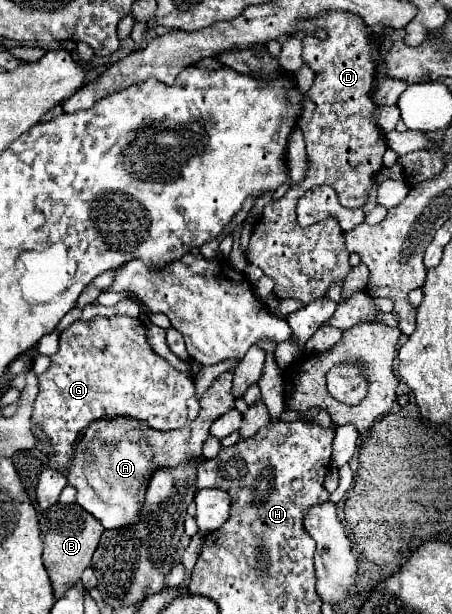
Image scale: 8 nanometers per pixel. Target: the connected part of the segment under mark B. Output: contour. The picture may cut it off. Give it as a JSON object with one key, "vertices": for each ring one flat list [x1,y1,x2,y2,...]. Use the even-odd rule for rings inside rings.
{"vertices":[[54,504,50,510,40,514,40,532,44,538,44,566,52,580,56,598,62,598,72,588,82,572,92,564,92,554,100,542,104,526,78,504]]}

